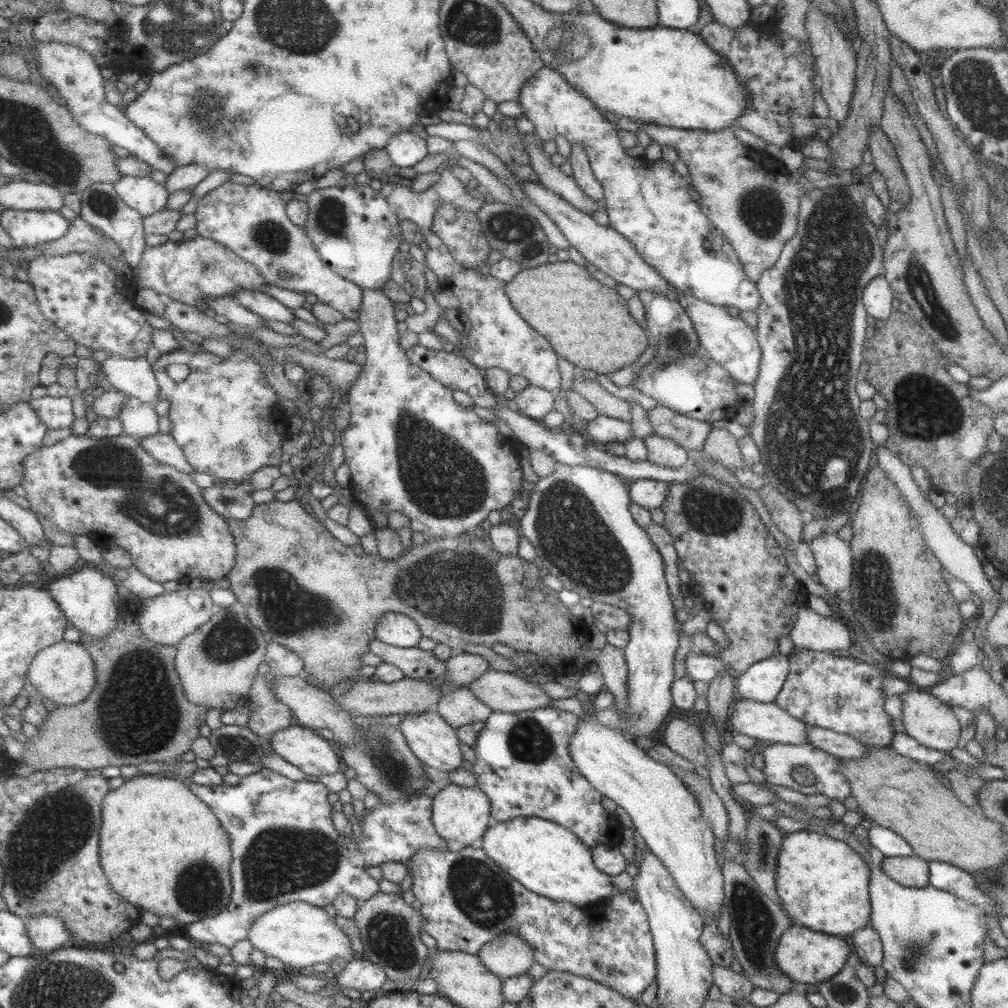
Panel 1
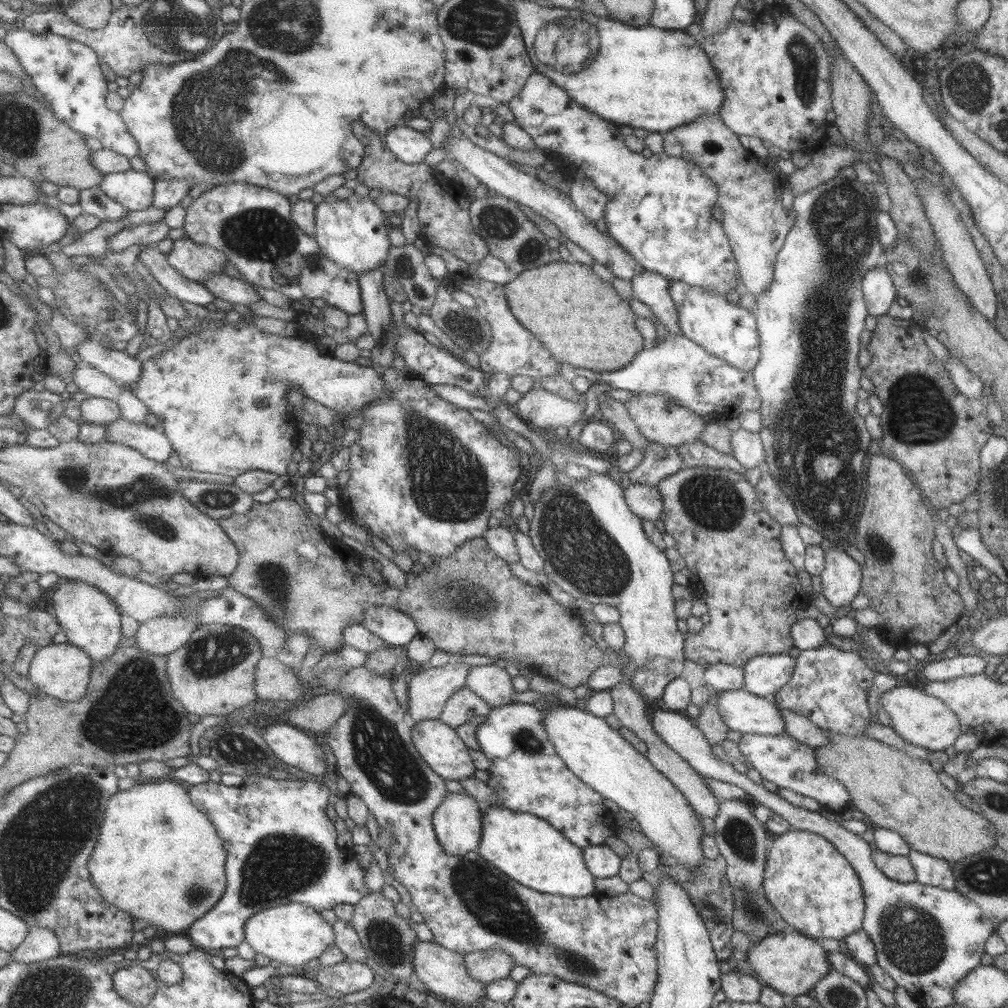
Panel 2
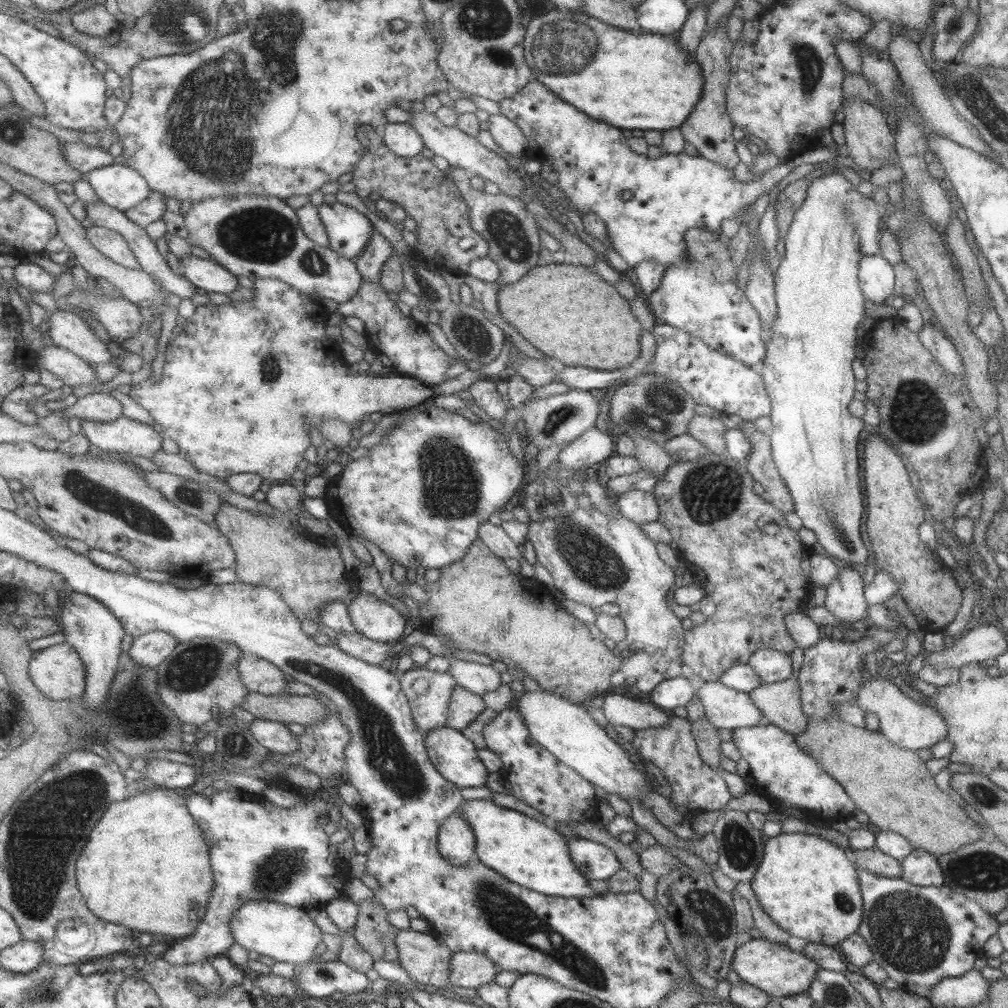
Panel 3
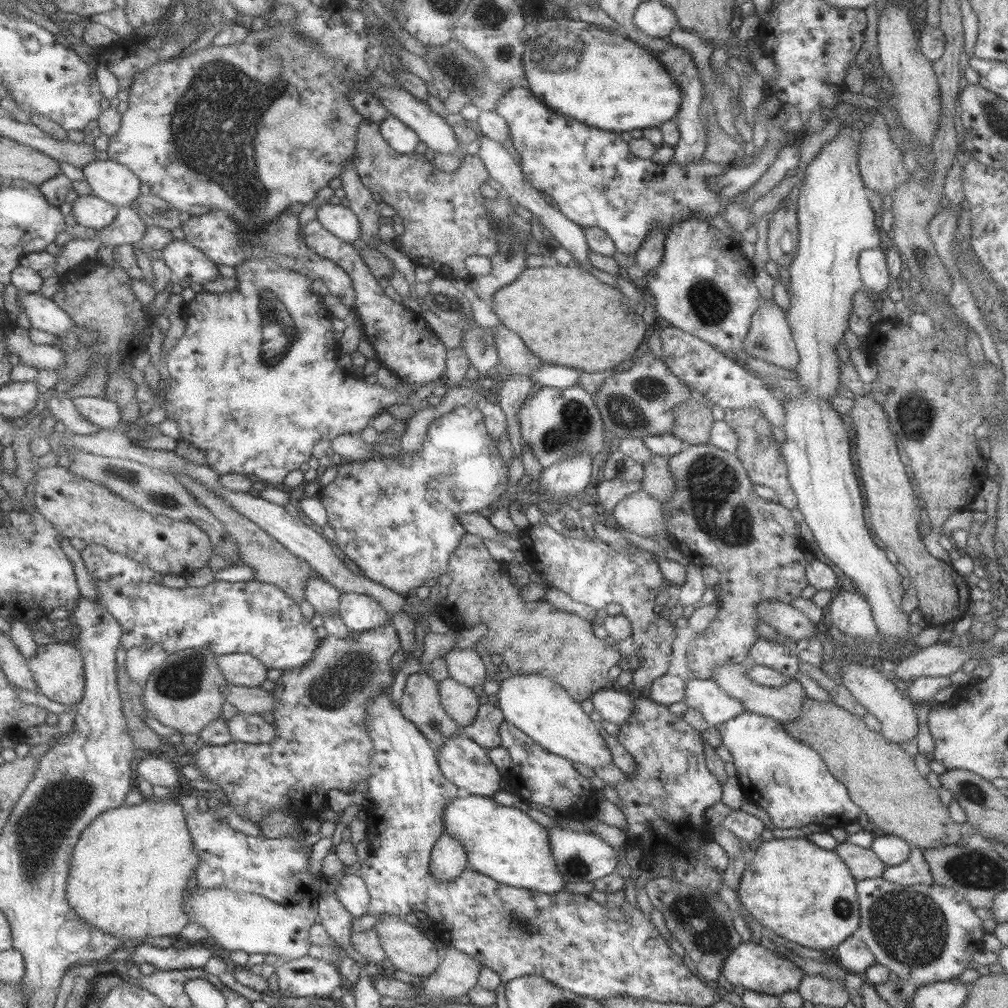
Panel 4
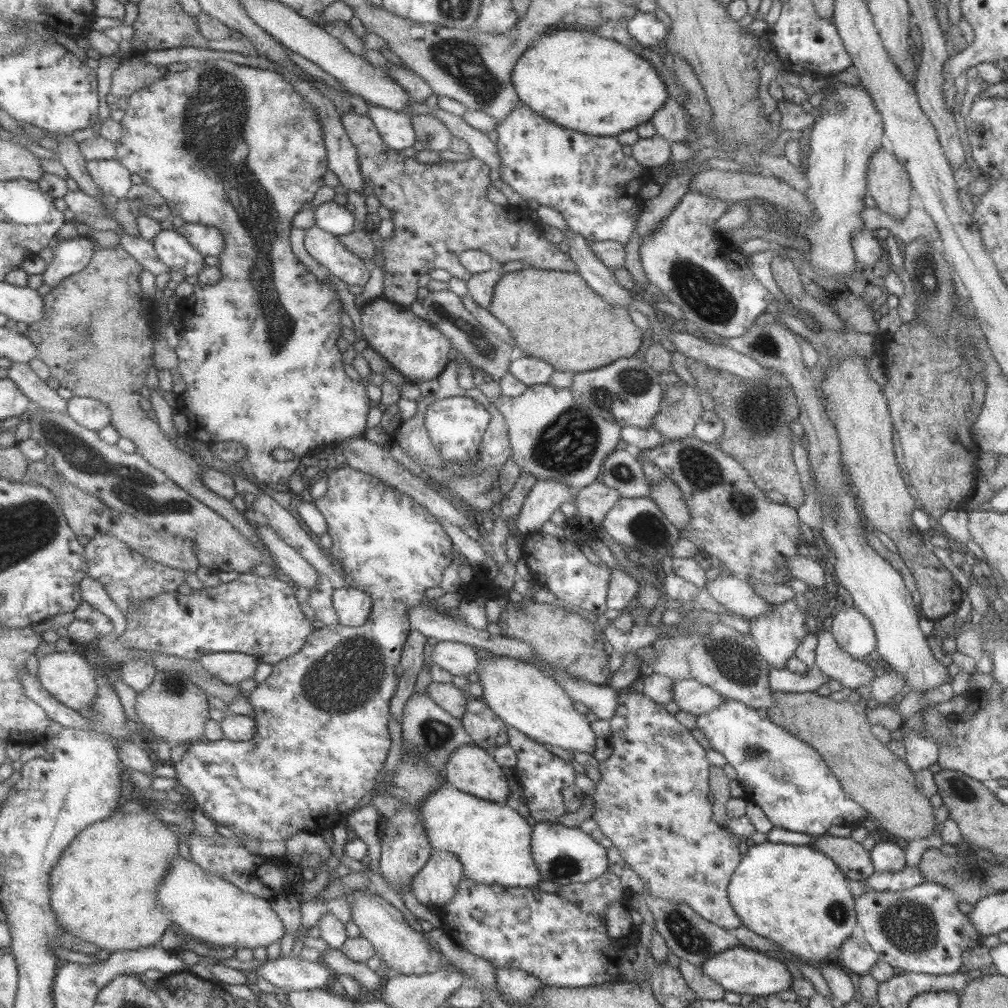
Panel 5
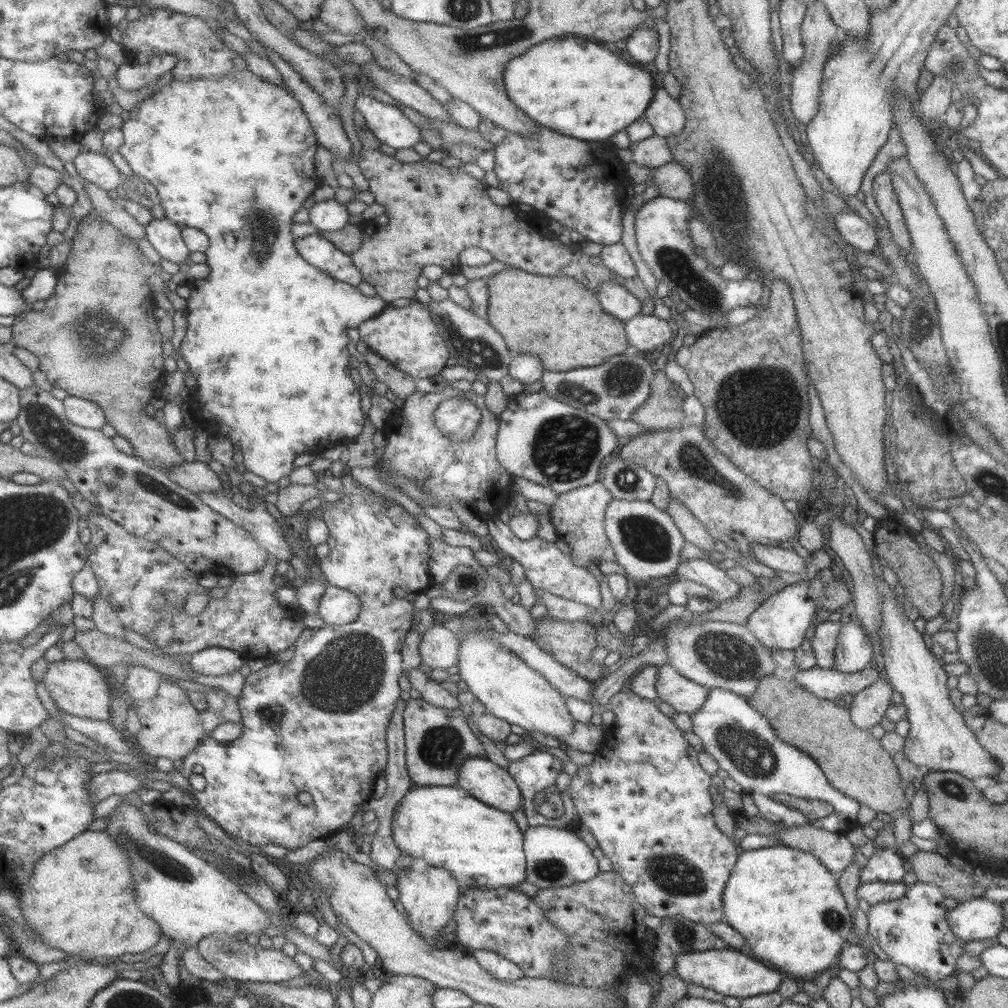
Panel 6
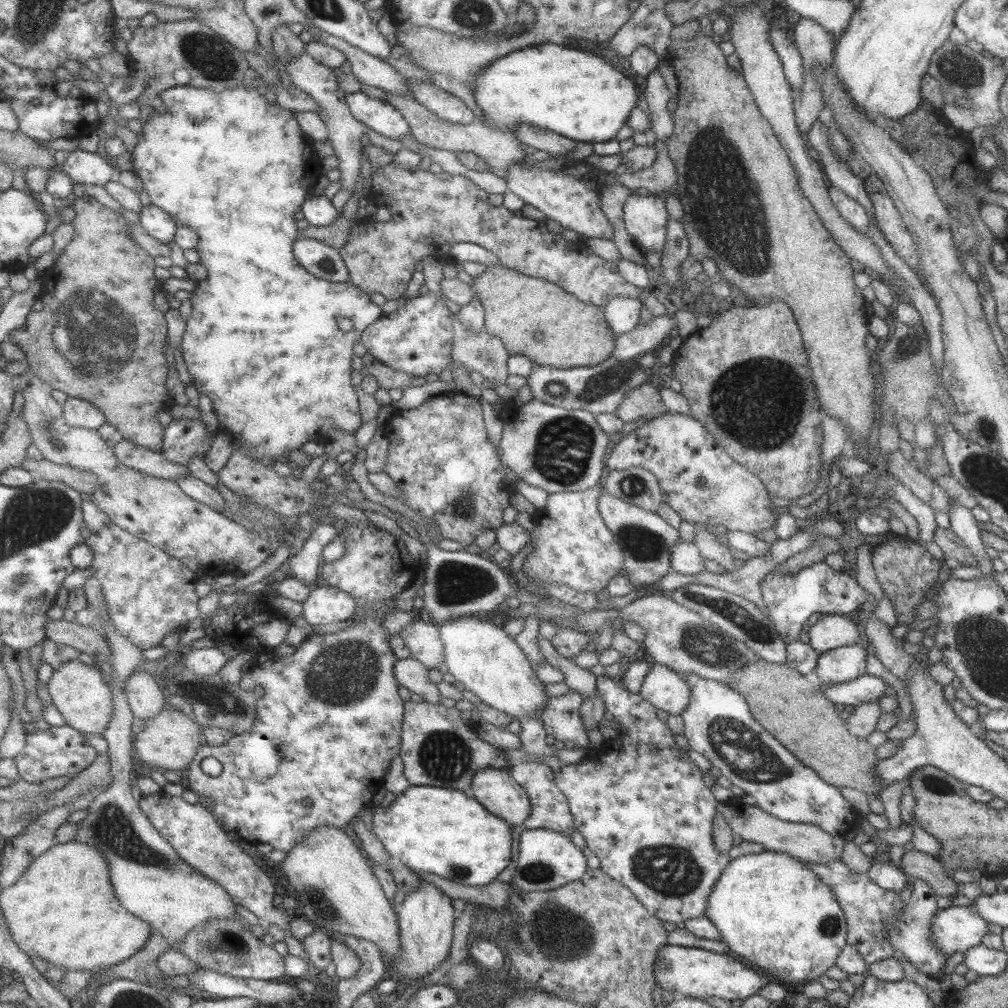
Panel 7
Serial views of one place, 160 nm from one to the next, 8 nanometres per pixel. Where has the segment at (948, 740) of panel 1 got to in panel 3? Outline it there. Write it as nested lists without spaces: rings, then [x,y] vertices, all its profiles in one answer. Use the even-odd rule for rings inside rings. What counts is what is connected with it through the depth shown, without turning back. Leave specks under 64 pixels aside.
[[[877,675],[868,682],[862,682],[857,691],[856,706],[864,713],[873,713],[879,720],[878,731],[889,742],[912,751],[929,748],[946,736],[946,722],[939,717],[937,709],[931,709],[927,704],[911,700],[899,691],[899,688],[889,678]]]

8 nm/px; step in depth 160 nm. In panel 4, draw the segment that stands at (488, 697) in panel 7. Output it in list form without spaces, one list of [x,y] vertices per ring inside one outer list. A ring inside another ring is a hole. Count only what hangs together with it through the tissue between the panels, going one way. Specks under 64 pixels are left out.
[[[511,674],[508,678],[499,682],[499,688],[493,694],[491,701],[497,704],[497,708],[502,711],[503,719],[517,727],[523,734],[529,736],[533,742],[542,746],[545,750],[554,755],[562,756],[571,762],[585,764],[590,768],[603,767],[611,761],[611,753],[605,747],[605,741],[597,732],[597,725],[591,722],[589,716],[583,712],[579,703],[572,698],[550,678],[540,674]]]

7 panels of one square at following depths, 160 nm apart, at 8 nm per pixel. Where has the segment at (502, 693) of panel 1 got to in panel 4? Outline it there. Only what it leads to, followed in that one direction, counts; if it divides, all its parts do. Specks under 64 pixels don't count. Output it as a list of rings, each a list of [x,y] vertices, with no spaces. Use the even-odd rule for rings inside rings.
[[[474,648],[451,650],[442,656],[448,677],[472,688],[475,684],[485,682],[485,666]]]

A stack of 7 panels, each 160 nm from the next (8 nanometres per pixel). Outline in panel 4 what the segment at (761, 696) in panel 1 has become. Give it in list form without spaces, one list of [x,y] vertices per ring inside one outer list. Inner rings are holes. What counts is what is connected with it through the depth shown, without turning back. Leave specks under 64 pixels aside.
[[[761,637],[751,646],[748,653],[754,664],[779,671],[788,677],[793,678],[798,671],[799,660],[796,654],[775,640]]]

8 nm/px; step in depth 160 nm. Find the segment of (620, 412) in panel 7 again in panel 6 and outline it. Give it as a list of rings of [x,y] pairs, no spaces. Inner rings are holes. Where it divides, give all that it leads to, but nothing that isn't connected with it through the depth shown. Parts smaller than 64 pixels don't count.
[[[661,370],[654,372],[647,398],[630,415],[629,419],[639,424],[643,430],[674,429],[682,424],[681,403],[685,393],[665,378]],[[675,390],[675,395],[668,392]]]

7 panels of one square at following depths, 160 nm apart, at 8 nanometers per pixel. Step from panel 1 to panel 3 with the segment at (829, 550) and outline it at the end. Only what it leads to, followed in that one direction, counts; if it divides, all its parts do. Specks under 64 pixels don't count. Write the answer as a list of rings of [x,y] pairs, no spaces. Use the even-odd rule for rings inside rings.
[[[839,564],[837,578],[825,588],[823,606],[843,623],[864,626],[867,604],[863,600],[861,570]]]

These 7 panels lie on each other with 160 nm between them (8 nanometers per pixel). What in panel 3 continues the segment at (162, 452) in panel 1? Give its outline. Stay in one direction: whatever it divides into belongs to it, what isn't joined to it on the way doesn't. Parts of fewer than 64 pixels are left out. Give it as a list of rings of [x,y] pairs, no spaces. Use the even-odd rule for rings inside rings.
[[[124,416],[110,423],[80,419],[80,428],[93,444],[94,450],[131,453],[150,458],[163,448],[163,433],[157,432],[154,425]]]

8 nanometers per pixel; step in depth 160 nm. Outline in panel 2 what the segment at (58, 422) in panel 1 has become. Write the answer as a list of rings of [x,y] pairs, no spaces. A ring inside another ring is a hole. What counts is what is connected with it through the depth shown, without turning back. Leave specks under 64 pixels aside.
[[[28,390],[17,397],[14,413],[34,429],[47,429],[54,420],[65,412],[61,394],[49,390]]]

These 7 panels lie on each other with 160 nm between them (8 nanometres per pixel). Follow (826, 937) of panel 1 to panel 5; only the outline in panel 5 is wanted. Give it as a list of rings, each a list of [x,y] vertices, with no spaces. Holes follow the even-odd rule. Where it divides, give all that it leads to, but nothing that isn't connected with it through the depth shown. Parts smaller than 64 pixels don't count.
[[[733,947],[711,955],[699,964],[701,972],[715,981],[724,991],[751,996],[770,996],[776,992],[789,989],[793,980],[785,965],[773,958],[763,955],[760,951],[745,947]]]

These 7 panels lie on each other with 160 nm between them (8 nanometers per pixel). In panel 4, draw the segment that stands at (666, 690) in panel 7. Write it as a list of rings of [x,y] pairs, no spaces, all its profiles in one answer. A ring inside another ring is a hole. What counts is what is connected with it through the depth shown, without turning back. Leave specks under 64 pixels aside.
[[[710,678],[687,681],[682,695],[682,702],[687,708],[699,711],[711,727],[745,712],[743,705],[722,691]]]

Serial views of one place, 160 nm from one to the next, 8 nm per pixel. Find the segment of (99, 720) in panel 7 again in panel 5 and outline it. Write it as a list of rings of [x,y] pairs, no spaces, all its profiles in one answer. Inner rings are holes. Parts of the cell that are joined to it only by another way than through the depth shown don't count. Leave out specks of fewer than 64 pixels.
[[[56,652],[41,655],[37,676],[43,686],[62,704],[72,710],[84,710],[95,707],[97,694],[100,692],[100,682],[96,677],[97,670],[94,665],[87,662],[85,654],[77,652]]]

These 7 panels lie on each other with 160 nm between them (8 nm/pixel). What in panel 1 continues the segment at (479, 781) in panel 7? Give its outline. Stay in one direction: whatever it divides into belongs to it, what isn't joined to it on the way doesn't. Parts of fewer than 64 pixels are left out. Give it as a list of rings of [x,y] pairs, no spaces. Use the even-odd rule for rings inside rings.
[[[435,710],[416,714],[409,713],[403,719],[399,726],[408,738],[408,743],[415,756],[426,767],[434,768],[439,772],[449,772],[461,767],[463,753],[460,751],[461,742],[456,735],[456,729],[445,721],[443,717],[439,716]]]

